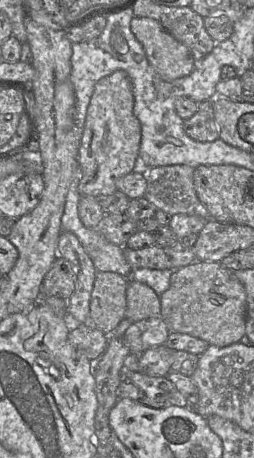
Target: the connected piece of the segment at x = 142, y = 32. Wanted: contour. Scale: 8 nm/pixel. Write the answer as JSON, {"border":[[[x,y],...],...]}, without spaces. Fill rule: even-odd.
{"border":[[[134,16],[130,28],[142,44],[149,63],[164,80],[188,76],[193,71],[195,59],[190,49],[167,32],[158,21],[148,17]]]}

